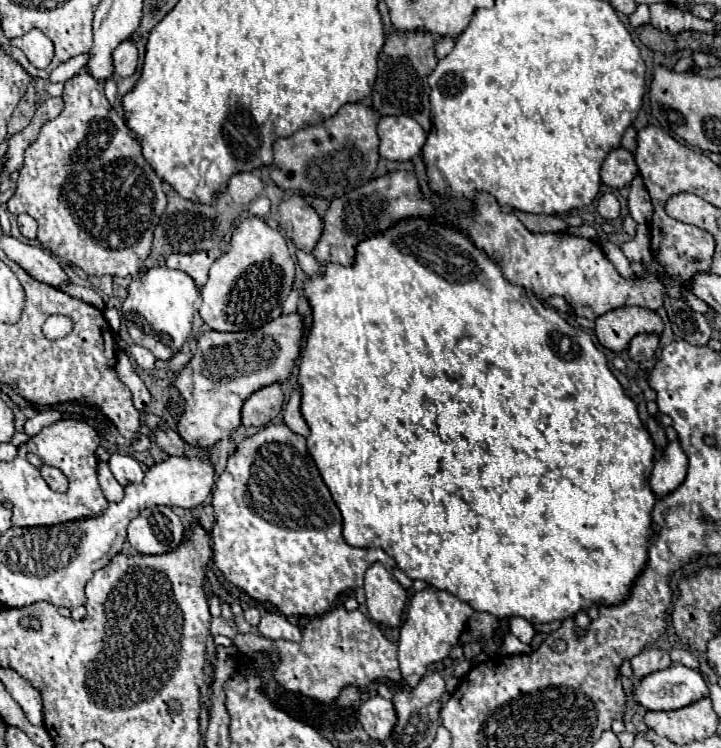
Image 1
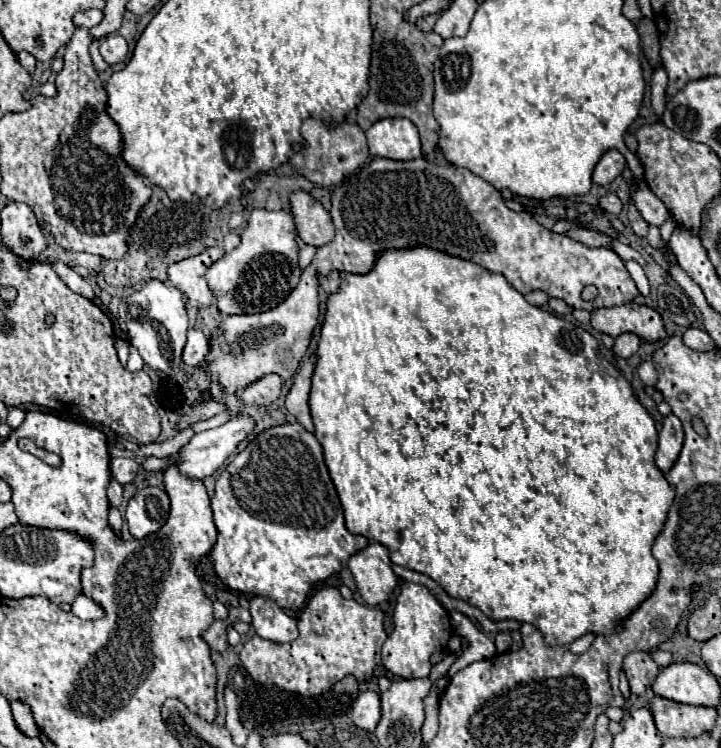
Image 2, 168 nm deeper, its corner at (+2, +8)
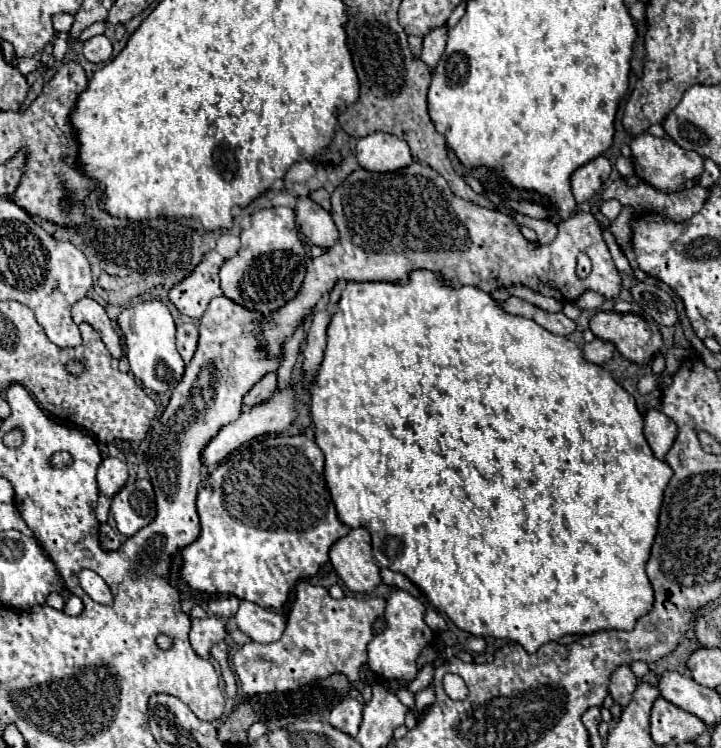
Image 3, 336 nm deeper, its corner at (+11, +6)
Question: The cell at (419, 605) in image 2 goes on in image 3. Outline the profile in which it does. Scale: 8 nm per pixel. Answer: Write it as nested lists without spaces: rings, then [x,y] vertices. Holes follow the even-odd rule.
[[[392,588],[388,600],[386,600],[386,630],[382,634],[377,634],[372,642],[367,646],[368,658],[367,664],[386,680],[404,680],[410,682],[416,676],[416,658],[422,652],[424,646],[434,642],[434,632],[430,626],[424,622],[426,608],[424,604],[410,596],[408,592],[400,588]]]

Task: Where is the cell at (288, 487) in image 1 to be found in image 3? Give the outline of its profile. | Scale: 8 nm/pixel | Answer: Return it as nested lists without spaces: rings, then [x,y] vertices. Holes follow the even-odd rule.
[[[276,434],[276,436],[264,436],[264,438],[256,438],[250,444],[246,444],[244,448],[232,452],[226,462],[218,464],[218,468],[208,476],[206,486],[198,492],[198,514],[200,514],[200,524],[202,524],[202,532],[200,538],[186,546],[182,550],[182,558],[184,558],[184,568],[182,568],[182,578],[196,590],[200,592],[208,592],[208,594],[234,594],[240,600],[250,600],[262,608],[272,608],[272,610],[280,610],[286,600],[290,590],[298,584],[300,578],[308,578],[314,576],[322,564],[328,562],[328,552],[334,546],[334,542],[338,542],[340,538],[344,538],[350,528],[344,526],[338,516],[336,516],[336,508],[334,502],[330,498],[330,492],[326,488],[326,480],[324,480],[324,454],[322,450],[316,446],[314,440],[306,438],[304,434],[298,436],[286,436],[286,434]]]

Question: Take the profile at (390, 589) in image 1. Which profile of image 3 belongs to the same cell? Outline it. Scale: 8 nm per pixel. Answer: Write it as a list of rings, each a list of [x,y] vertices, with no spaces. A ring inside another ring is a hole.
[[[366,528],[350,530],[330,548],[330,562],[348,590],[370,594],[382,582],[380,568],[372,556],[372,540]]]

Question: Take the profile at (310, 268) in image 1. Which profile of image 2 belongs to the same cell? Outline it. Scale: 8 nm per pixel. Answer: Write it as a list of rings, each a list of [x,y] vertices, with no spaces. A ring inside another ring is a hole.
[[[331,272],[327,278],[321,278],[321,288],[329,294],[339,290],[339,272]]]

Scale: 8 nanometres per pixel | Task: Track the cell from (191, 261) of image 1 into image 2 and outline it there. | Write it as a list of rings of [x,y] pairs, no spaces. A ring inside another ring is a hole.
[[[207,248],[205,252],[201,252],[201,256],[193,256],[189,260],[181,260],[169,266],[169,280],[185,294],[187,302],[197,310],[215,304],[215,294],[207,286],[205,272],[211,264],[221,260],[223,254],[223,248]]]

